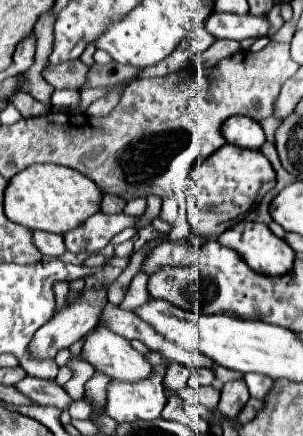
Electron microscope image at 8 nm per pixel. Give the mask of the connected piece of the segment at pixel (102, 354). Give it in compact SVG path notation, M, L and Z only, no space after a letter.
M103 325L93 327L85 335L81 355L97 371L113 379L139 381L151 373L151 365L143 359L143 355L137 353L127 339Z

